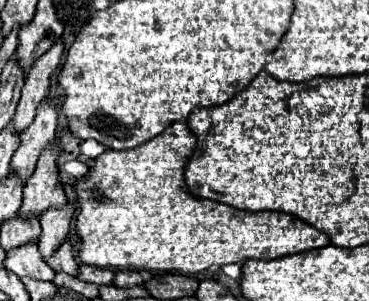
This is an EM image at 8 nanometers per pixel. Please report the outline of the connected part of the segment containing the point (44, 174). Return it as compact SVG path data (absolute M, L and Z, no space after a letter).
M51 145L49 151L45 151L45 155L41 155L41 159L37 161L33 175L25 185L23 205L19 209L19 215L23 219L31 215L39 217L51 207L59 209L65 205L67 205L65 191L57 179L57 149L55 145Z

